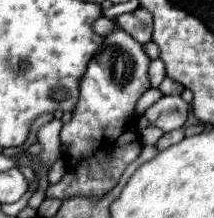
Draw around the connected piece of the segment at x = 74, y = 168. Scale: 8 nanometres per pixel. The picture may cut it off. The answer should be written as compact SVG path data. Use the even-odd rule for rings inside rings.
M118 25L110 35L104 35L104 43L96 57L90 59L82 79L80 97L72 119L63 124L60 140L68 145L66 163L68 171L60 183L46 189L46 197L68 199L72 195L102 197L108 193L124 173L124 169L140 155L143 143L134 124L126 120L134 111L138 97L150 89L148 81L150 57L144 47L124 33Z

